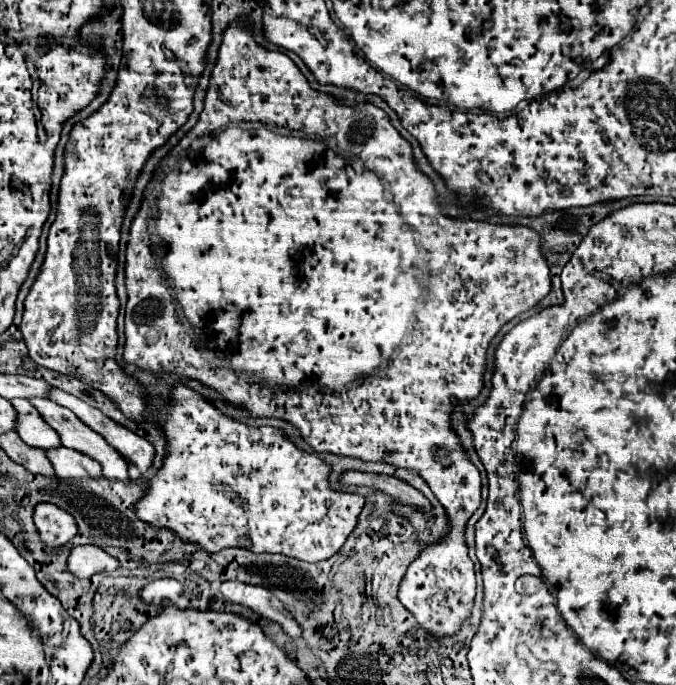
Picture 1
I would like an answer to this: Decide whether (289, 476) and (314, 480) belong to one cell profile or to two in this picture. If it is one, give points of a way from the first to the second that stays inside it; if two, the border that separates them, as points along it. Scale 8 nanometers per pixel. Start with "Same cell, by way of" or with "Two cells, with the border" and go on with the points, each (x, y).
Same cell, by way of (301, 480)

